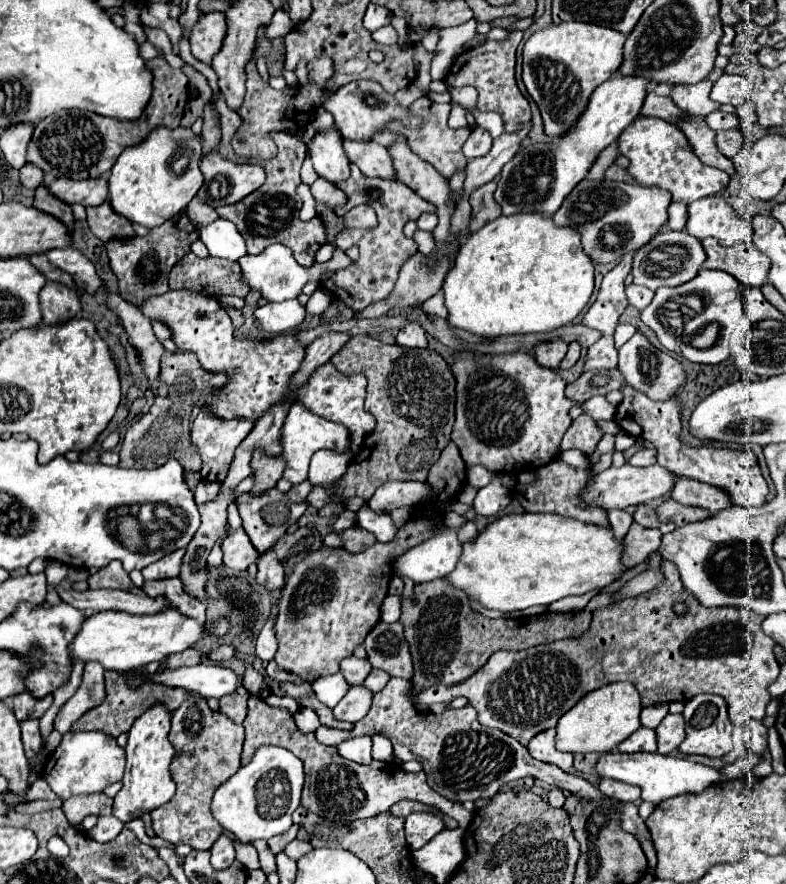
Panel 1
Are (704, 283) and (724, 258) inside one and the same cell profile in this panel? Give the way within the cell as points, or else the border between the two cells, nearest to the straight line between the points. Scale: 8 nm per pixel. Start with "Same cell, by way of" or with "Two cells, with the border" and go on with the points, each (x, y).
Two cells, with the border (703, 268), (709, 270), (723, 271), (727, 274), (731, 274), (731, 276), (733, 276), (733, 278), (736, 278), (742, 285)

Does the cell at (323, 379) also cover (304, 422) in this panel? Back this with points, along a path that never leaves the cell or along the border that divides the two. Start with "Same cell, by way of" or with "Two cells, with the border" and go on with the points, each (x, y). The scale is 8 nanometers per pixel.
Two cells, with the border (291, 403), (300, 403), (310, 413), (325, 418), (326, 421), (343, 425), (348, 430), (350, 449)

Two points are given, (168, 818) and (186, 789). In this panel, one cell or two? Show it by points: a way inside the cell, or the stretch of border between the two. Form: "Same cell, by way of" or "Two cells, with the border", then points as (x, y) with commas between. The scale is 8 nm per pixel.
Same cell, by way of (175, 802)

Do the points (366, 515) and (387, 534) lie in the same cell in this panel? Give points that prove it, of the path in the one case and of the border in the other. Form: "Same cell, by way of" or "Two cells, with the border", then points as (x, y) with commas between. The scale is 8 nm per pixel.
Same cell, by way of (368, 525)

